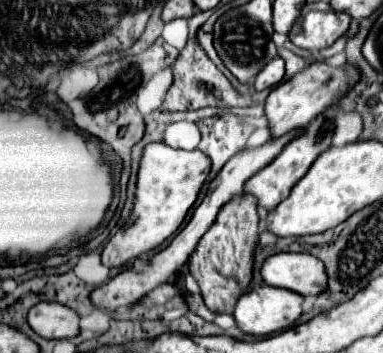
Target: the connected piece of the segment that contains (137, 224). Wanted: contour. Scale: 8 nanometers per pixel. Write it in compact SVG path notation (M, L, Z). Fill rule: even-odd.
M148 144L142 154L138 182L136 182L136 202L132 218L126 222L114 238L102 250L102 264L106 268L118 268L126 262L158 248L166 238L170 238L186 218L186 212L196 202L202 184L206 182L212 170L210 158L200 152L186 152L176 150L166 144Z

